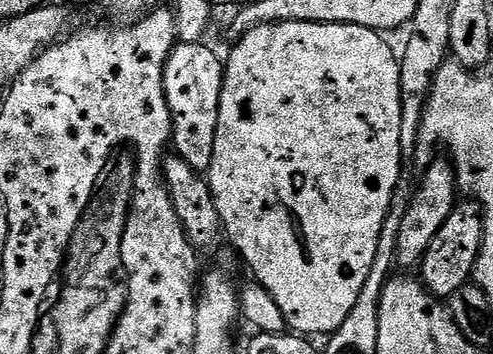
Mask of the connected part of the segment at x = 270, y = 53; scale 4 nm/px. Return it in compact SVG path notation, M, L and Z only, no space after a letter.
M274 22L242 35L231 55L225 58L213 164L205 171L205 177L215 197L222 229L255 273L252 274L254 281L277 300L281 312L285 312L288 327L300 336L330 336L345 324L345 316L353 312L353 304L357 304L357 296L361 296L361 288L365 288L365 280L376 259L382 224L387 219L395 190L401 185L399 177L405 165L401 148L401 72L396 51L394 54L383 38L386 37L378 30L336 22Z

